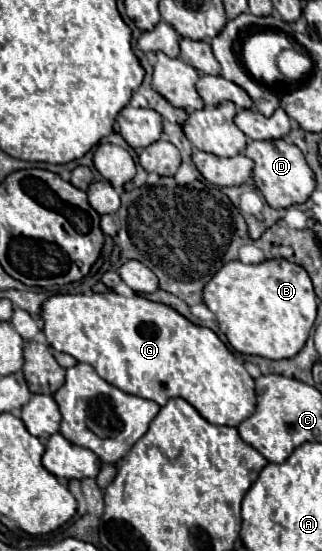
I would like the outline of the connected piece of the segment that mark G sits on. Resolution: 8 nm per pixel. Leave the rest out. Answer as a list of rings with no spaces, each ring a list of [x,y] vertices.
[[[114,291],[86,295],[54,295],[42,305],[44,333],[48,343],[62,353],[72,355],[76,361],[88,363],[96,373],[110,385],[138,395],[158,405],[166,405],[172,397],[186,399],[206,421],[214,425],[238,427],[256,409],[254,379],[246,373],[244,365],[228,351],[212,329],[190,323],[186,317],[176,313],[172,307],[148,301],[140,295],[122,297]]]

